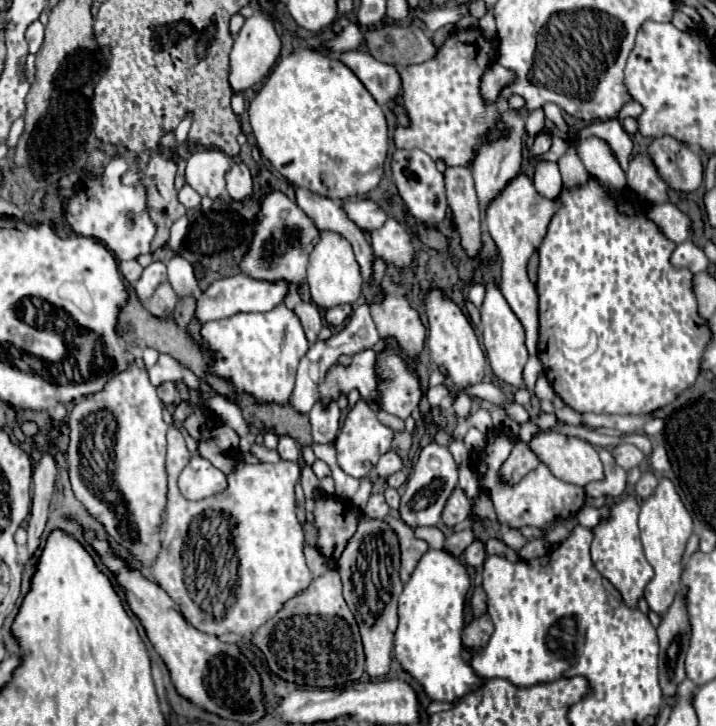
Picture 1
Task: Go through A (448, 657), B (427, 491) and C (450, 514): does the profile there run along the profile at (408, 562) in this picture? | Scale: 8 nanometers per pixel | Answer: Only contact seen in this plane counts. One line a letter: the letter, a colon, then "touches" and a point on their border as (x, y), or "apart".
A: touches (416, 565)
B: touches (406, 524)
C: apart

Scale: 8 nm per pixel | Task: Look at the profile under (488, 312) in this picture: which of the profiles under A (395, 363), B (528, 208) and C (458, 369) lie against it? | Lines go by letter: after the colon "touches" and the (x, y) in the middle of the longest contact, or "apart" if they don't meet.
A: apart
B: touches (517, 318)
C: touches (483, 350)

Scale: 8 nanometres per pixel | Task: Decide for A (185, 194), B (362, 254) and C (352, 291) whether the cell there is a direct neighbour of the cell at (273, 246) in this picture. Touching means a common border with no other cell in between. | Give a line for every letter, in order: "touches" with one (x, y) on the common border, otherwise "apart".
A: apart
B: touches (307, 216)
C: touches (308, 256)

